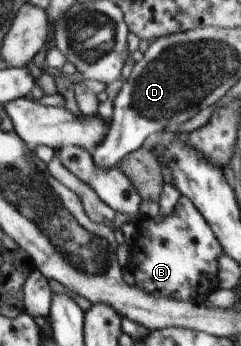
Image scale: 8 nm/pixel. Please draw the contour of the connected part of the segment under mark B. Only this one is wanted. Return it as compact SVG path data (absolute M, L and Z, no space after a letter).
M180 195L170 216L143 216L135 226L137 235L129 244L128 267L140 290L158 298L176 298L182 302L204 305L208 296L219 289L218 258L225 254L224 249L188 197Z

